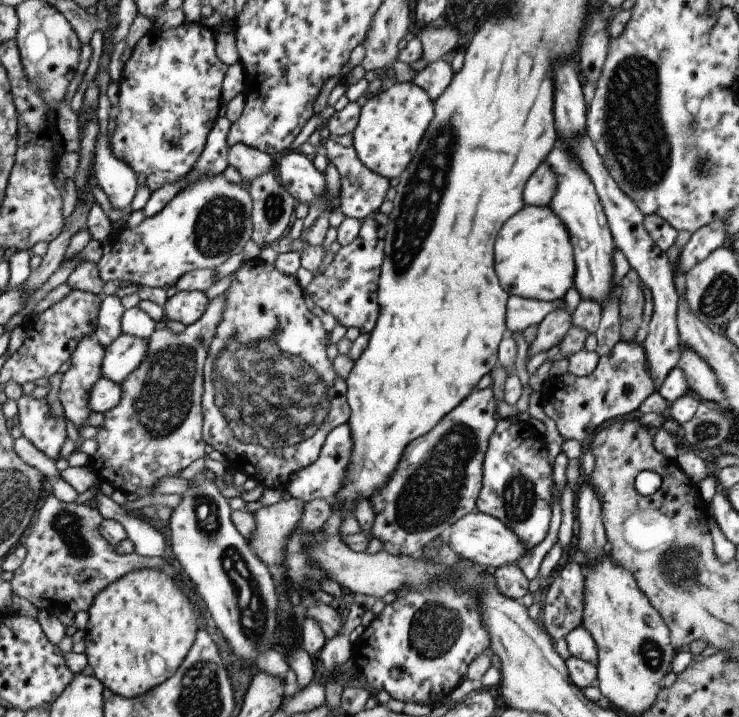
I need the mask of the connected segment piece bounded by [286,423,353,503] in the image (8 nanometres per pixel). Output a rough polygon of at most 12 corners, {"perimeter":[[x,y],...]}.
{"perimeter":[[349,424],[333,428],[316,462],[286,490],[306,503],[343,487],[352,451]]}

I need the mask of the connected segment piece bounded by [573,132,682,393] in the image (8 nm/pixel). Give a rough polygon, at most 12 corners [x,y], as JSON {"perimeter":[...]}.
{"perimeter":[[587,132],[573,151],[594,183],[615,245],[650,289],[642,342],[658,393],[677,366],[673,266]]}

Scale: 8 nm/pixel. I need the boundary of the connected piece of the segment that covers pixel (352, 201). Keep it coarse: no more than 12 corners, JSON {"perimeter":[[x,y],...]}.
{"perimeter":[[325,134],[320,150],[340,175],[338,209],[374,216],[390,180],[362,164],[351,134]]}

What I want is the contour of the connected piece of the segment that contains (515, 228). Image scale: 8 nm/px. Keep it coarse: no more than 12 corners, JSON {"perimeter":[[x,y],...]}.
{"perimeter":[[526,205],[496,238],[510,295],[564,299],[573,244],[546,205]]}

